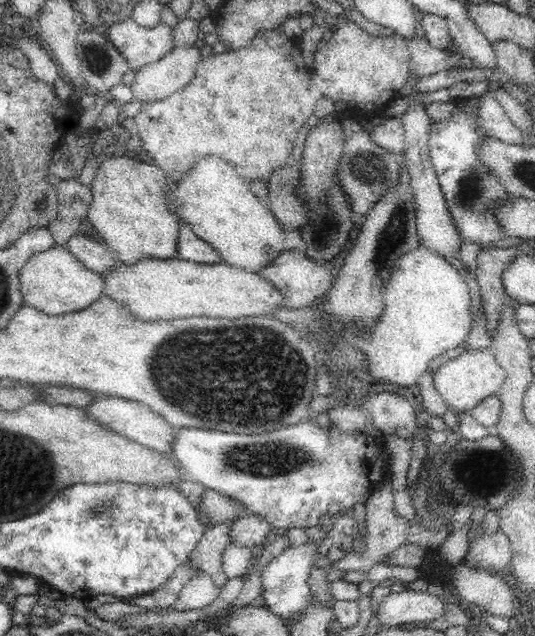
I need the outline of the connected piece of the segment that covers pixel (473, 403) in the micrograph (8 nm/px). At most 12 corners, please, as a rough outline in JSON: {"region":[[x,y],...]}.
{"region":[[491,349],[444,359],[433,384],[449,410],[497,395],[507,373]]}

